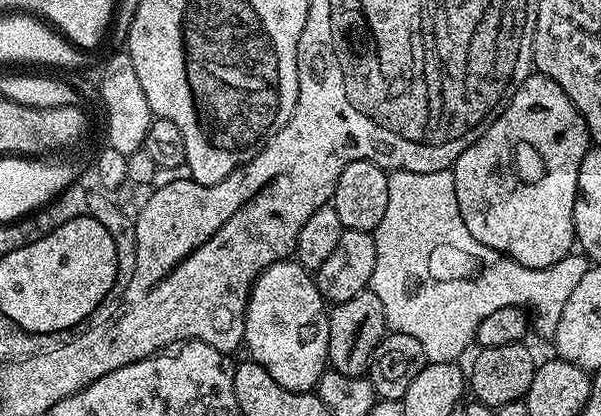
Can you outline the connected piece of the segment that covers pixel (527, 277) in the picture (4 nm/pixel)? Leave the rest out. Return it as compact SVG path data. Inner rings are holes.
M404 169L392 172L389 176L389 207L385 207L385 216L374 229L373 236L377 263L371 276L371 293L377 295L377 299L381 299L381 307L385 307L388 330L417 339L430 363L458 362L459 356L467 348L472 348L475 332L485 315L493 315L493 311L501 311L501 307L529 305L536 313L533 317L534 332L536 329L545 339L551 339L557 331L562 308L585 270L582 256L568 255L553 263L553 267L534 269L485 247L485 243L477 243L469 227L465 227L465 219L461 219L455 174L451 169L432 173Z

